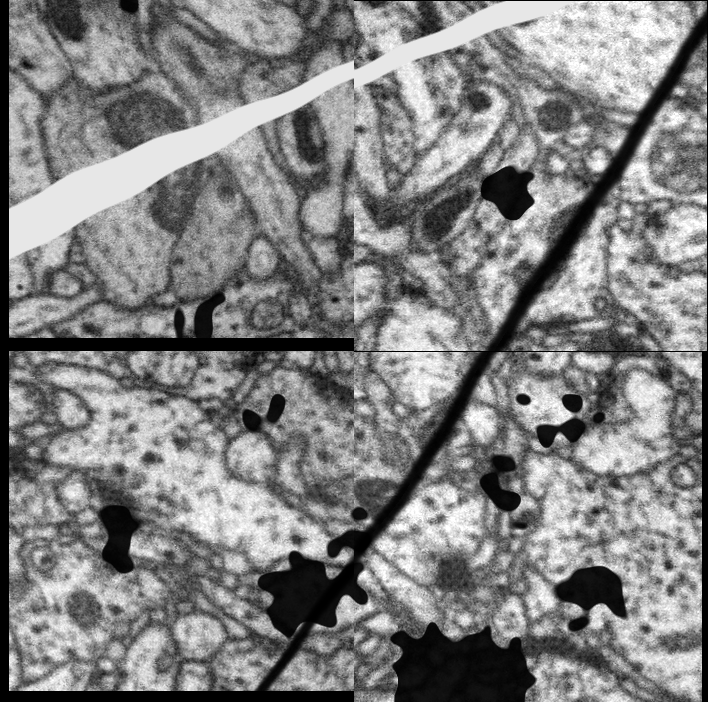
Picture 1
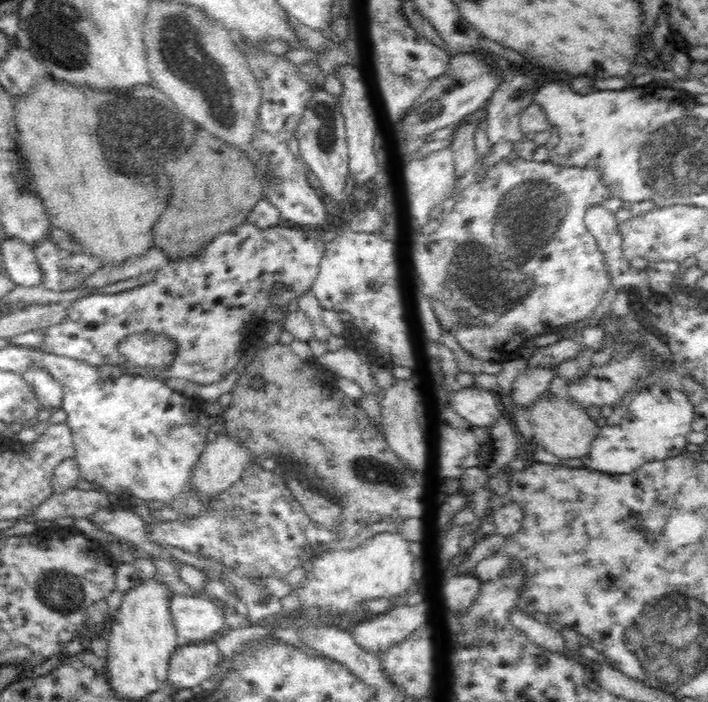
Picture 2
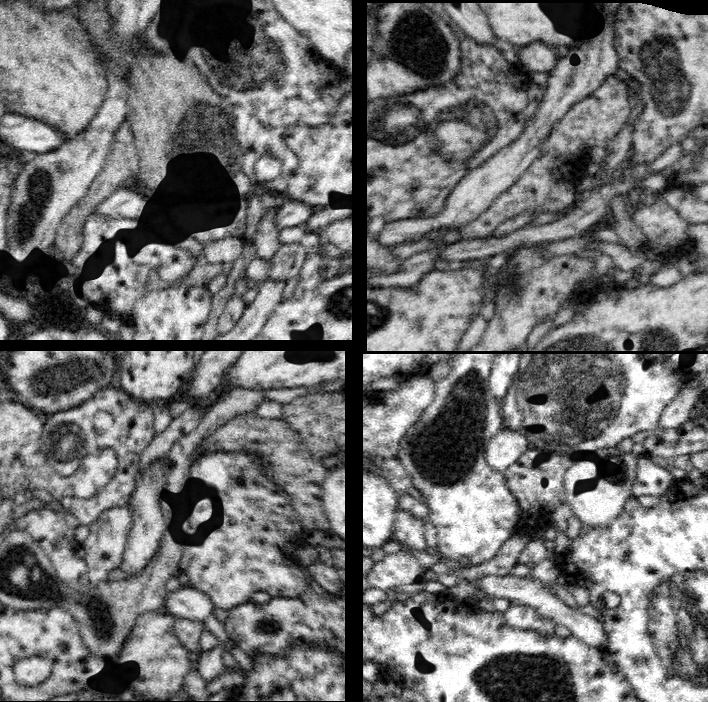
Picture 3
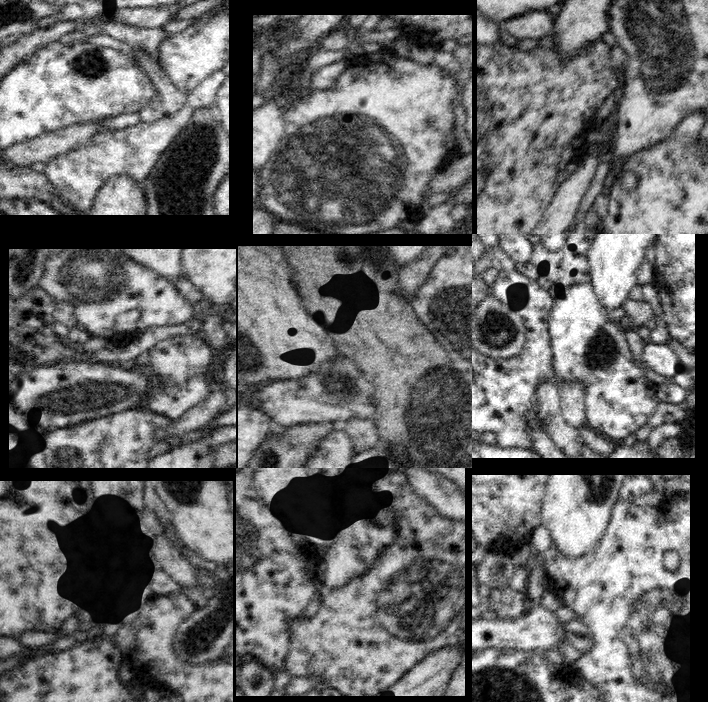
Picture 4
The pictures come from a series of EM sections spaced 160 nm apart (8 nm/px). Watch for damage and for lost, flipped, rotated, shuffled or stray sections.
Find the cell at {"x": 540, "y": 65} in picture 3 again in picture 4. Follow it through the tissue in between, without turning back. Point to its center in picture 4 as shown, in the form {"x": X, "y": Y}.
{"x": 527, "y": 26}

